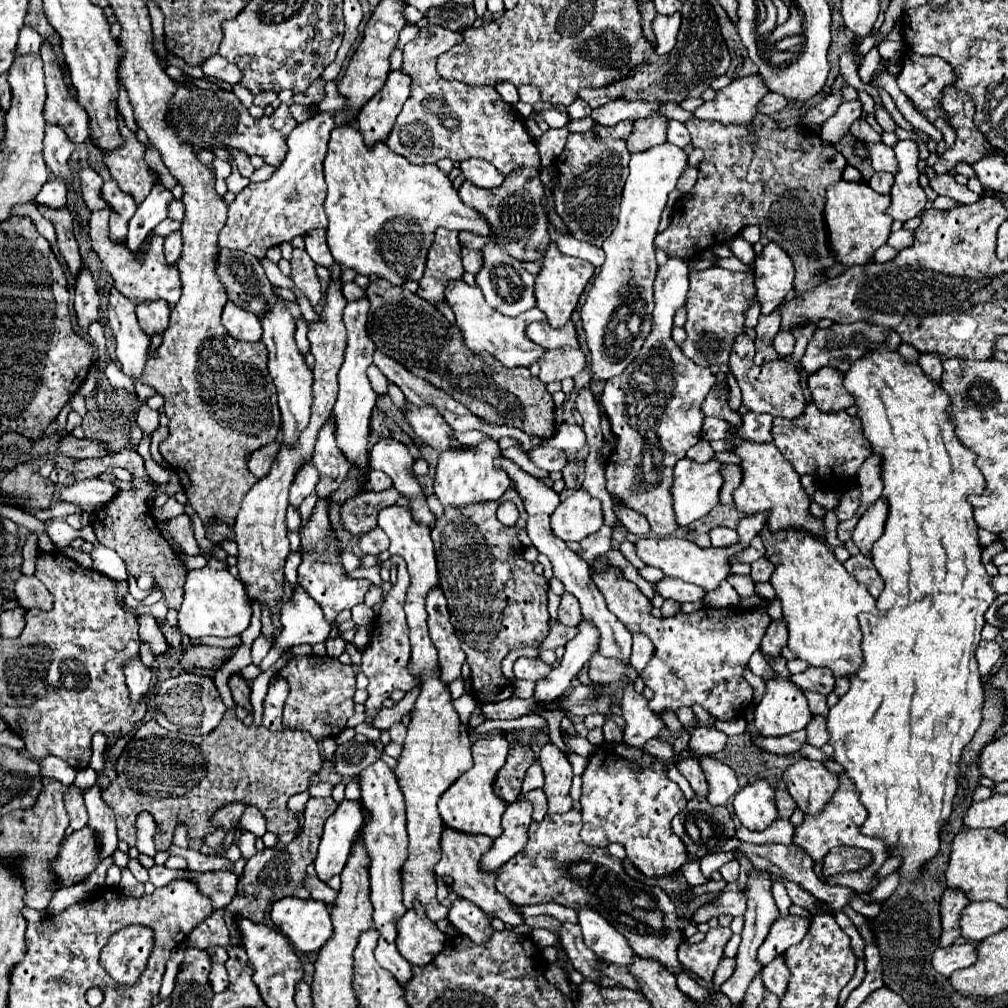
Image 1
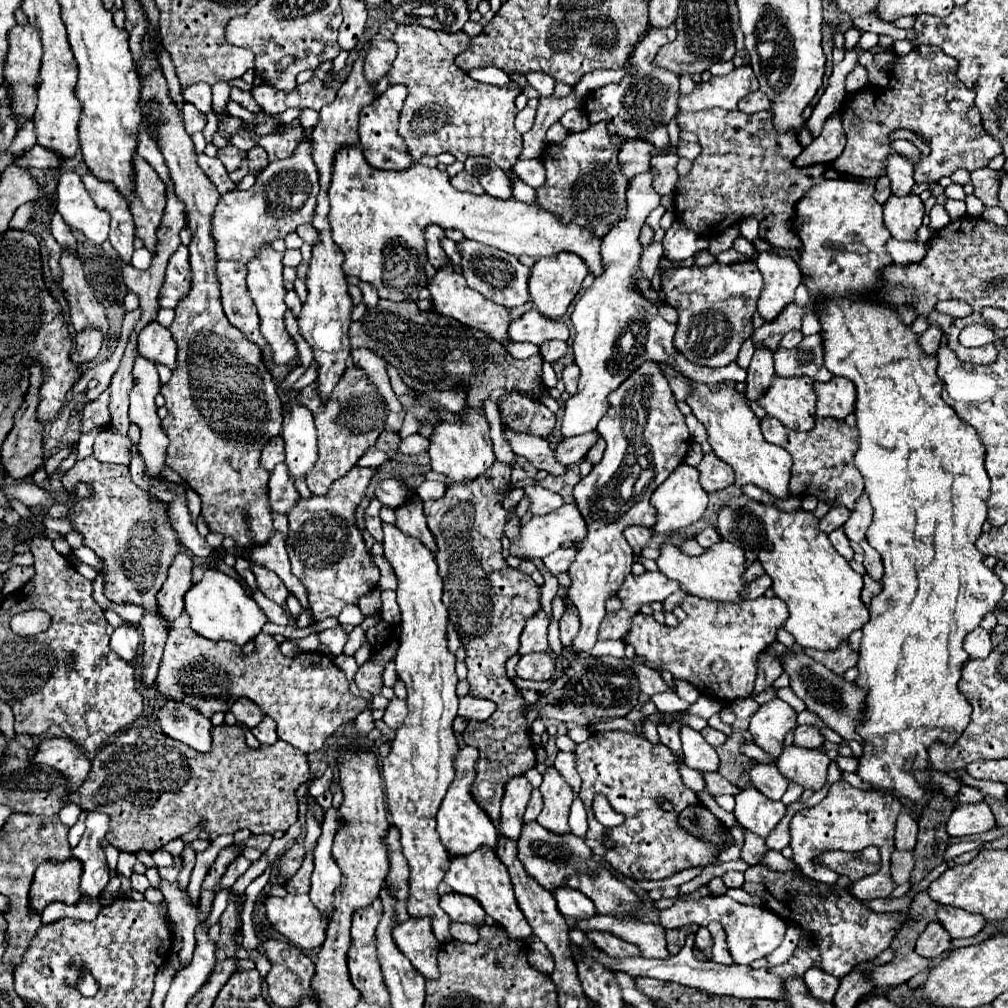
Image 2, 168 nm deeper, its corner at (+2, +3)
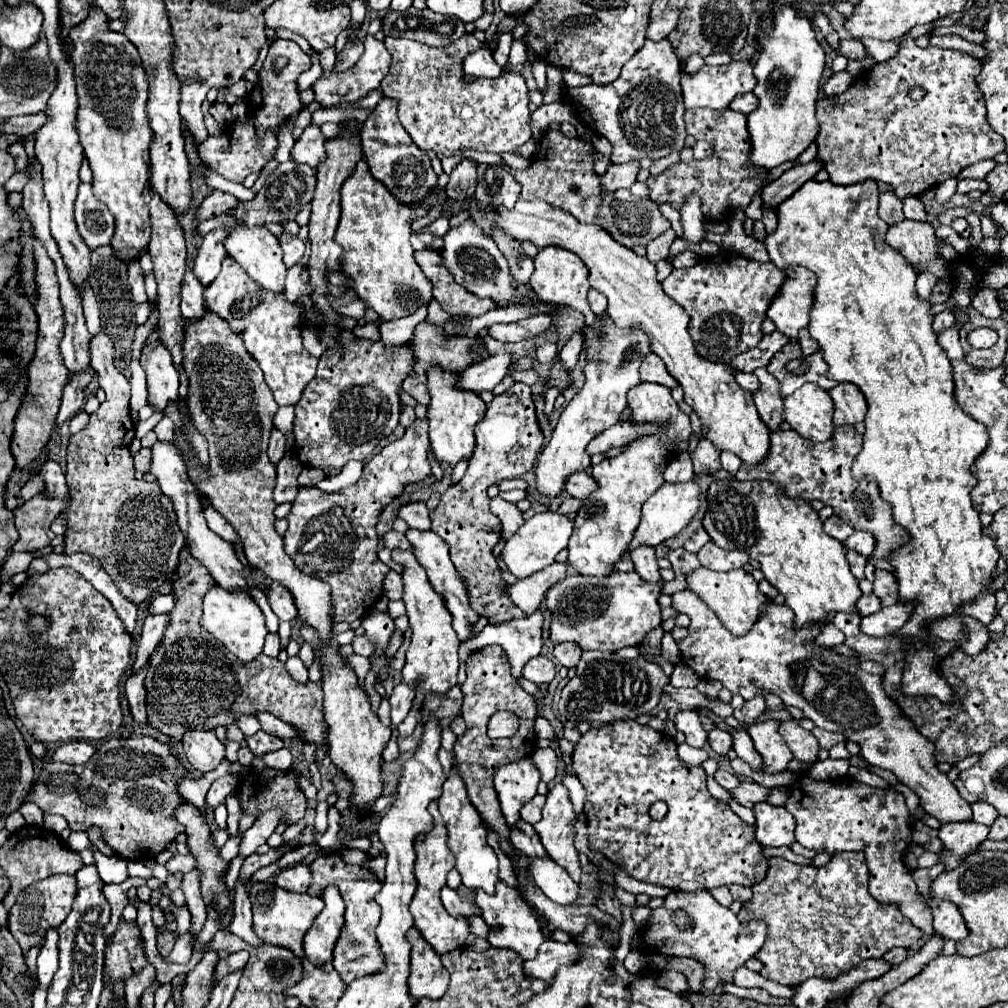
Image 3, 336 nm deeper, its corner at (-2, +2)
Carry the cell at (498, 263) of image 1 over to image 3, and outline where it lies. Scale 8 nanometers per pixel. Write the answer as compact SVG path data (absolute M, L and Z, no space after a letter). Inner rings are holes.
M466 219L462 225L450 227L450 231L444 235L444 247L440 251L440 257L442 265L446 265L454 281L478 297L488 297L494 303L504 305L510 301L522 301L528 293L526 285L520 285L518 289L510 285L512 277L508 261L496 247L496 243L488 235L482 235L482 229L472 219Z

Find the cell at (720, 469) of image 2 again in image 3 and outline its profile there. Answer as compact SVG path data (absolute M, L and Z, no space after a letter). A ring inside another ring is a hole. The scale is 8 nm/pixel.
M702 439L696 447L696 451L692 453L692 463L694 463L696 475L718 471L722 467L720 465L720 451L708 439Z

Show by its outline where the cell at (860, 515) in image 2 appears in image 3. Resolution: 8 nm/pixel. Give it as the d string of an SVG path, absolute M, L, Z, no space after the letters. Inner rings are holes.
M854 531L846 541L844 541L846 549L856 551L858 555L870 555L874 551L874 537L868 535L868 531Z

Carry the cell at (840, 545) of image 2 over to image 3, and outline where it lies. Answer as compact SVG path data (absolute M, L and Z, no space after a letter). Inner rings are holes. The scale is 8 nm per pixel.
M846 551L846 559L850 563L850 571L854 573L856 581L864 579L864 567L866 567L866 557L854 553L854 551Z

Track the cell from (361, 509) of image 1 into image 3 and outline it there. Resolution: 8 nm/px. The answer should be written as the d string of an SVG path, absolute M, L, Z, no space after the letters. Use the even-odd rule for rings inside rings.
M390 531L384 535L384 547L388 549L402 549L402 551L412 551L412 545L410 541L402 535L402 533L396 533L396 531Z

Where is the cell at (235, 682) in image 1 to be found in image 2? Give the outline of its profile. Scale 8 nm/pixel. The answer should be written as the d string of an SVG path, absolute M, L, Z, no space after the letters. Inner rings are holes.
M238 698L238 702L234 702L230 712L236 716L238 722L244 722L248 728L258 726L264 718L262 710L258 710L258 706L254 706L254 702L250 702L248 698Z

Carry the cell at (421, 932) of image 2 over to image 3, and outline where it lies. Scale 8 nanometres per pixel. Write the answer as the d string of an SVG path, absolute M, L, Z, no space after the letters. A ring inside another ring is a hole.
M412 927L408 931L408 941L412 945L412 963L410 963L410 995L414 999L440 999L448 987L448 971L442 967L440 957L434 949L422 939L422 935Z

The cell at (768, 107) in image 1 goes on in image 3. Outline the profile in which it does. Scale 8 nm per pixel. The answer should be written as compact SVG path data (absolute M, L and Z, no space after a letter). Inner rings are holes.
M746 93L746 95L738 95L738 99L734 99L734 103L730 103L730 109L740 111L744 115L752 113L758 107L758 99L754 93Z

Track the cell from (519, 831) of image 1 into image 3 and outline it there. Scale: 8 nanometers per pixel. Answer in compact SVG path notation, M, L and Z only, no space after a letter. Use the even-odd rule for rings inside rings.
M532 755L518 759L518 763L498 767L494 773L494 789L508 825L514 825L520 819L520 807L536 795L538 783L540 771L534 765Z

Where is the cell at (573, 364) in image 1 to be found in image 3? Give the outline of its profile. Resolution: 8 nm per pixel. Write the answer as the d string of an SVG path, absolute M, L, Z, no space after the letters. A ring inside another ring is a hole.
M544 343L536 349L536 359L540 363L554 363L558 359L558 347L556 343Z

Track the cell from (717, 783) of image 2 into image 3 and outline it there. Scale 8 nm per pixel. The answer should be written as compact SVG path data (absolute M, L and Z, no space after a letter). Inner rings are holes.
M744 781L744 783L740 783L740 787L736 787L732 791L732 795L738 799L740 805L744 805L748 809L754 809L754 805L758 805L758 803L762 803L762 801L768 799L770 789L758 785L754 781L752 783L750 781Z

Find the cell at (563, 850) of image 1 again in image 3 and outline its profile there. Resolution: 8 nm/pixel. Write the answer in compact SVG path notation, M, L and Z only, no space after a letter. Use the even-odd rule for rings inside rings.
M522 821L520 823L514 823L514 827L510 827L510 841L514 843L516 849L524 851L530 859L534 857L546 857L546 851L538 839L538 835L534 833L532 825Z

